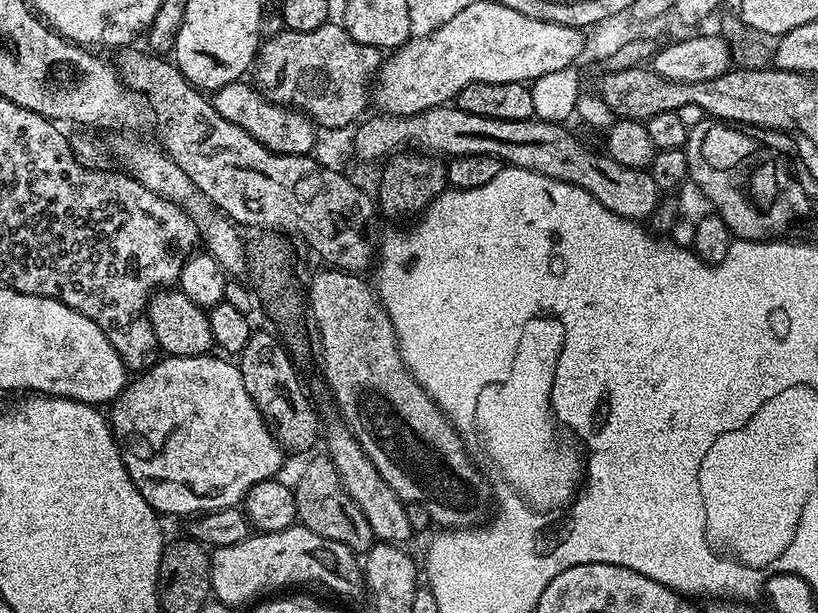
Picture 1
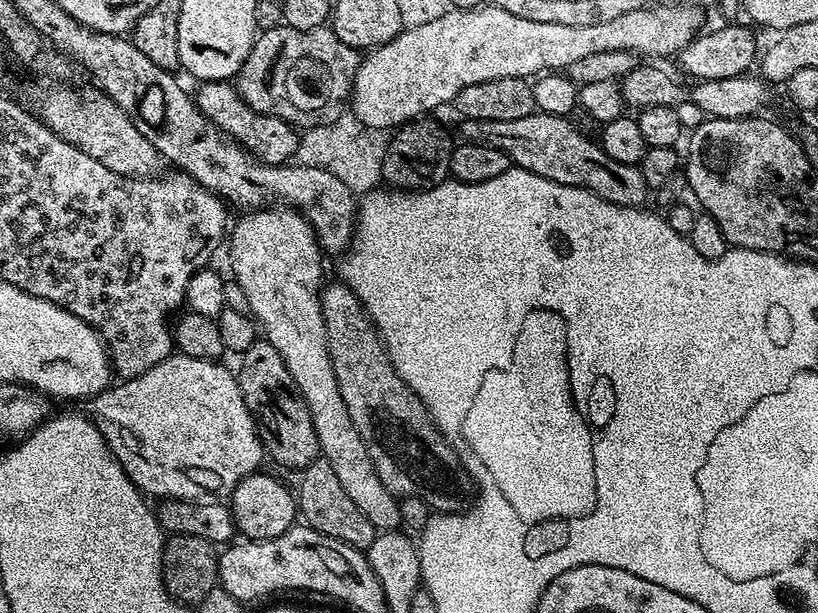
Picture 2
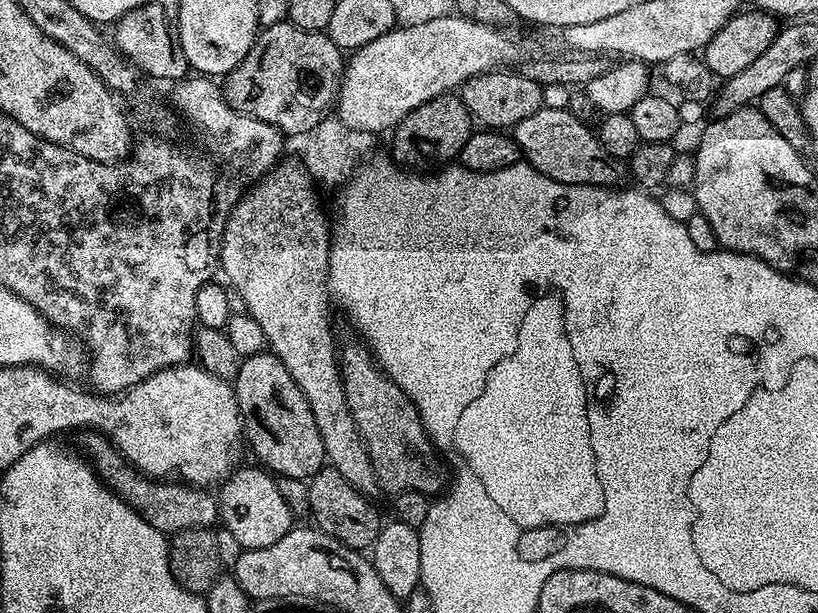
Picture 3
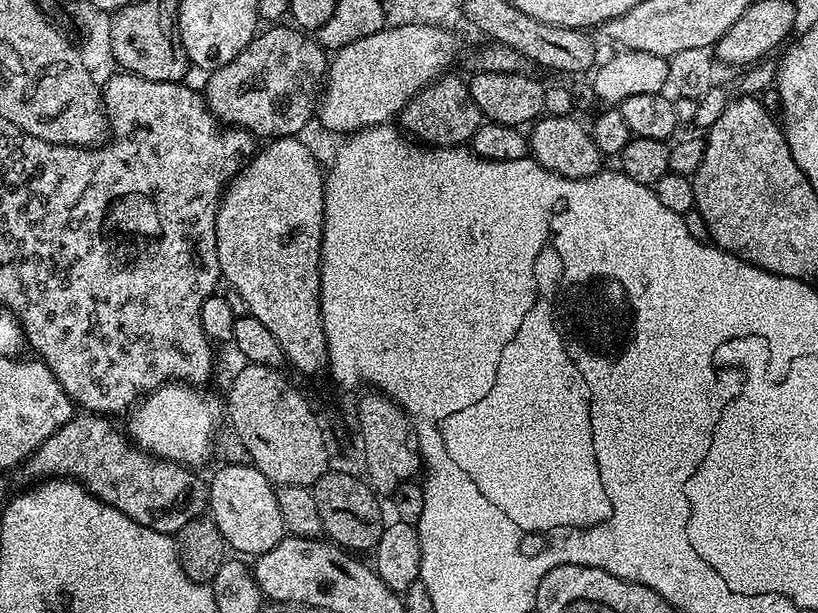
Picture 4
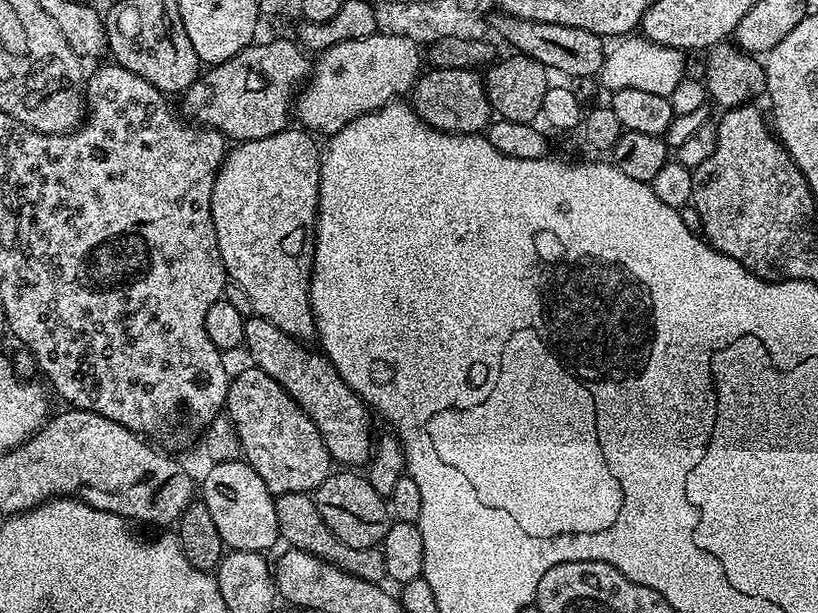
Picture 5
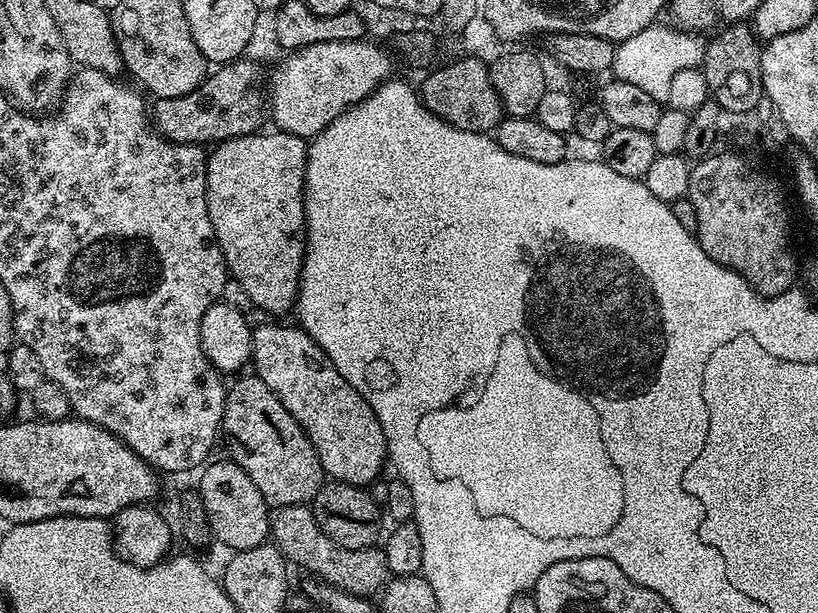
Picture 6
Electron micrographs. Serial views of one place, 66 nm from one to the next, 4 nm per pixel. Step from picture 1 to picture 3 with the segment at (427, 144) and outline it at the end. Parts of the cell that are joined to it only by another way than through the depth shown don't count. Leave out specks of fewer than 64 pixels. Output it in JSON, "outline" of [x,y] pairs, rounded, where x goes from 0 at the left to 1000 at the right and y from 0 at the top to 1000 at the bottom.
{"outline":[[[660,176],[648,186],[648,192],[638,192],[638,199],[625,210],[623,220],[644,266],[650,268],[658,281],[688,300],[758,307],[769,292],[770,281],[764,263],[741,251],[732,220],[725,210],[722,215],[694,176]]]}

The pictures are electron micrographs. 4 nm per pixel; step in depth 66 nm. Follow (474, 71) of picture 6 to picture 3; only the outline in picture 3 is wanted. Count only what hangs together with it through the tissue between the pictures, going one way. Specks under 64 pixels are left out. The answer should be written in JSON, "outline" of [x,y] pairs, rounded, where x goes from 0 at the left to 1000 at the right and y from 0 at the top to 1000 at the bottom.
{"outline":[[[544,153],[501,179],[491,199],[478,210],[478,259],[499,277],[523,277],[529,272],[528,261],[553,264],[561,256],[565,238],[570,238],[570,225],[579,212],[577,188],[562,163],[561,155]]]}

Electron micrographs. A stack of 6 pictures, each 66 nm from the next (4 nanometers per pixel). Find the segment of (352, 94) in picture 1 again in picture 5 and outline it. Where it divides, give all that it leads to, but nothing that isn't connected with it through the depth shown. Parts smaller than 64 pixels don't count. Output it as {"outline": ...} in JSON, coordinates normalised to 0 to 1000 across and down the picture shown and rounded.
{"outline":[[[361,64],[328,65],[324,72],[309,69],[291,88],[286,88],[286,95],[258,106],[231,140],[230,148],[222,157],[226,183],[224,188],[231,197],[270,215],[284,232],[330,225],[330,219],[340,219],[353,207],[352,183],[355,189],[359,176],[359,158],[368,148],[369,139],[379,122],[377,96],[378,86],[368,78]]]}

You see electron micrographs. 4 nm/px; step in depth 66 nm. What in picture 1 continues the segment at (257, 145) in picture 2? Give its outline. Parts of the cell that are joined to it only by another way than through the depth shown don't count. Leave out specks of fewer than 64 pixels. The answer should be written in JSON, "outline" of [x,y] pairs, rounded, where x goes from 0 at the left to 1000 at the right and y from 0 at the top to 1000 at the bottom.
{"outline":[[[297,129],[281,134],[276,140],[263,145],[257,162],[262,179],[276,192],[276,199],[286,199],[286,206],[296,206],[320,238],[325,238],[331,248],[340,251],[355,251],[356,254],[374,254],[383,246],[389,220],[388,204],[383,202],[379,191],[363,176],[351,176],[344,170],[330,166],[318,145],[307,135],[298,137]]]}

